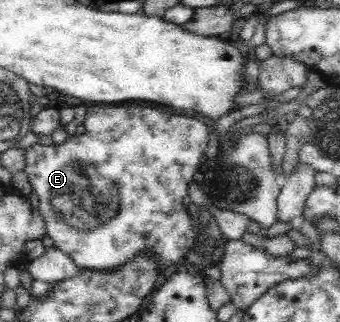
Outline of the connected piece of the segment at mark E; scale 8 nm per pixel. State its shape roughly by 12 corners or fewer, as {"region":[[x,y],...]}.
{"region":[[87,108],[23,148],[55,248],[115,271],[197,245],[183,204],[208,127]]}

